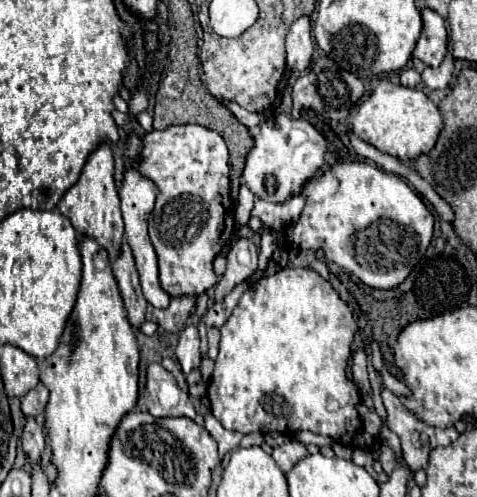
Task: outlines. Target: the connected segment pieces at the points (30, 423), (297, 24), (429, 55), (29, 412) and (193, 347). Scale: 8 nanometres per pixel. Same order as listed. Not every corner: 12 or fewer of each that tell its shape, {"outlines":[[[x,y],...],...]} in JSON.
{"outlines":[[[26,420],[22,448],[32,460],[44,452],[44,432]],[[310,18],[294,20],[286,36],[286,62],[304,72],[314,46]],[[422,8],[414,58],[438,66],[446,54],[444,18]],[[40,382],[22,396],[22,412],[38,416],[48,404],[48,390]],[[194,324],[180,332],[176,358],[184,374],[200,366],[200,336]]]}

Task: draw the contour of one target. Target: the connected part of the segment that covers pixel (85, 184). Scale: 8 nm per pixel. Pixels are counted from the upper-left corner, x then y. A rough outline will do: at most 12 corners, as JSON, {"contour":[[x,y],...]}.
{"contour":[[106,142],[58,202],[78,234],[120,254],[124,222]]}

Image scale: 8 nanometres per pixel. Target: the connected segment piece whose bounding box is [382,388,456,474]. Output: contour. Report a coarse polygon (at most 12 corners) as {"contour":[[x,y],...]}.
{"contour":[[382,388],[388,428],[398,434],[408,470],[424,470],[432,444],[456,430],[430,428]]}

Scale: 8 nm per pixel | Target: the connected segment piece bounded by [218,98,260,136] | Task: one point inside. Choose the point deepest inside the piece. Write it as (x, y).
(250, 119)

